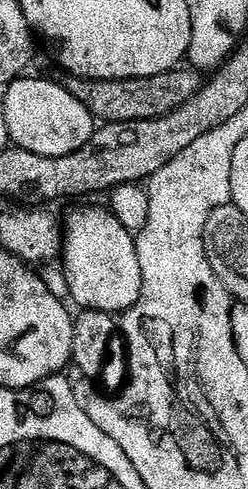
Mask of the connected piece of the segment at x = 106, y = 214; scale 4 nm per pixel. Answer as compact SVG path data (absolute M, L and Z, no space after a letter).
M83 206L80 210L72 212L68 218L65 218L65 229L63 231L63 248L61 251L61 269L65 280L67 281L67 293L70 301L76 302L76 307L85 310L100 310L112 316L119 316L126 312L129 308L133 308L133 304L137 304L137 300L141 296L141 260L137 260L137 248L135 247L136 235L129 231L121 224L121 220L117 220L117 216L113 216L110 209L99 206Z

